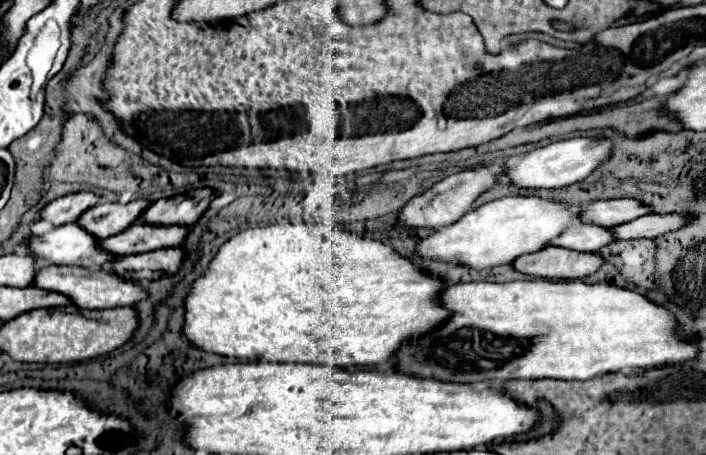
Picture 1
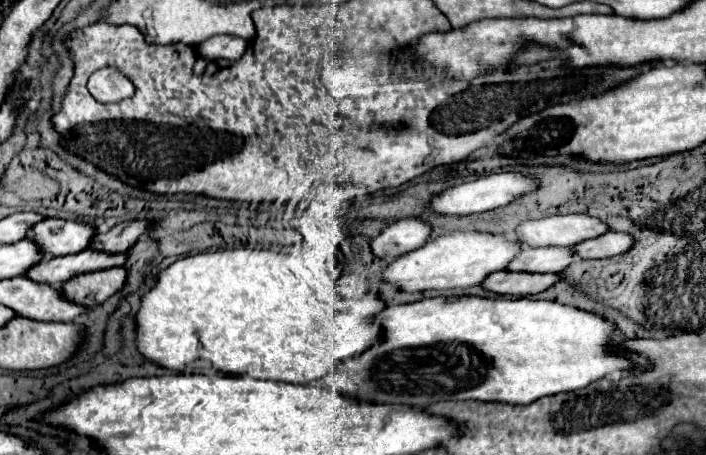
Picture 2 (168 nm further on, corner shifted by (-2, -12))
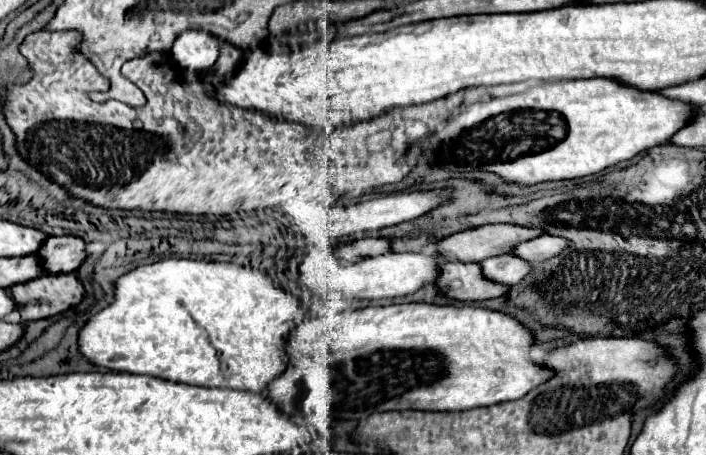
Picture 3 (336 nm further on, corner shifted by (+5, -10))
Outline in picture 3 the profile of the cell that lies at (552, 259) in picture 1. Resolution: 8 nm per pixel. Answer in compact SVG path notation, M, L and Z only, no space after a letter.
M447 262L441 266L441 278L437 286L445 296L463 302L497 298L509 292L507 284L485 278L481 264L477 262Z

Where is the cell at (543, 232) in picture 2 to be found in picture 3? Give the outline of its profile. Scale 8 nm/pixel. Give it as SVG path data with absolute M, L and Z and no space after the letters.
M487 224L441 240L439 252L445 254L445 258L449 260L481 262L485 258L511 252L519 242L527 242L543 234L547 234L543 228L515 224Z

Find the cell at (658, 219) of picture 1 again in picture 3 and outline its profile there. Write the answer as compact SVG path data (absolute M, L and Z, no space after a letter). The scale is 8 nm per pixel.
M545 234L545 236L533 238L529 242L523 242L521 246L517 246L517 250L513 250L513 254L517 254L519 258L525 258L529 262L541 262L541 260L553 258L553 254L561 254L569 246L571 246L571 242L567 238Z

